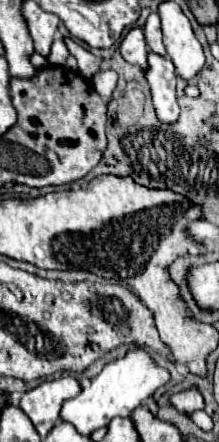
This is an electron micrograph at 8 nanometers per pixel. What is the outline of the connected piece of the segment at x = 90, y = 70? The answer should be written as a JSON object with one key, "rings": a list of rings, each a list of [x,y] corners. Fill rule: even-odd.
{"rings":[[[66,36],[64,42],[66,42],[70,54],[72,54],[72,56],[76,58],[76,62],[78,62],[78,72],[80,72],[84,78],[90,80],[90,78],[98,72],[98,68],[100,68],[100,64],[102,64],[102,58],[98,58],[94,52],[90,52],[88,48],[84,48],[80,42],[76,42],[76,40],[70,38],[70,36]]]}

